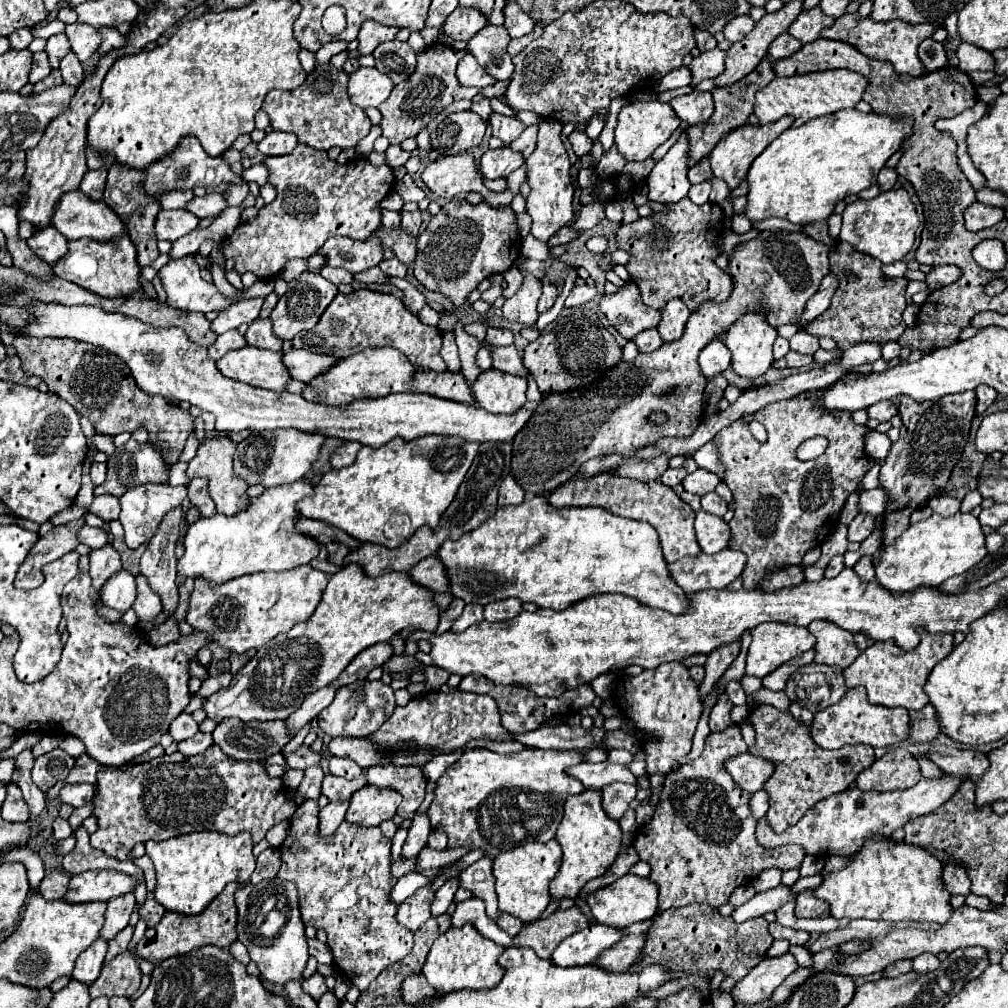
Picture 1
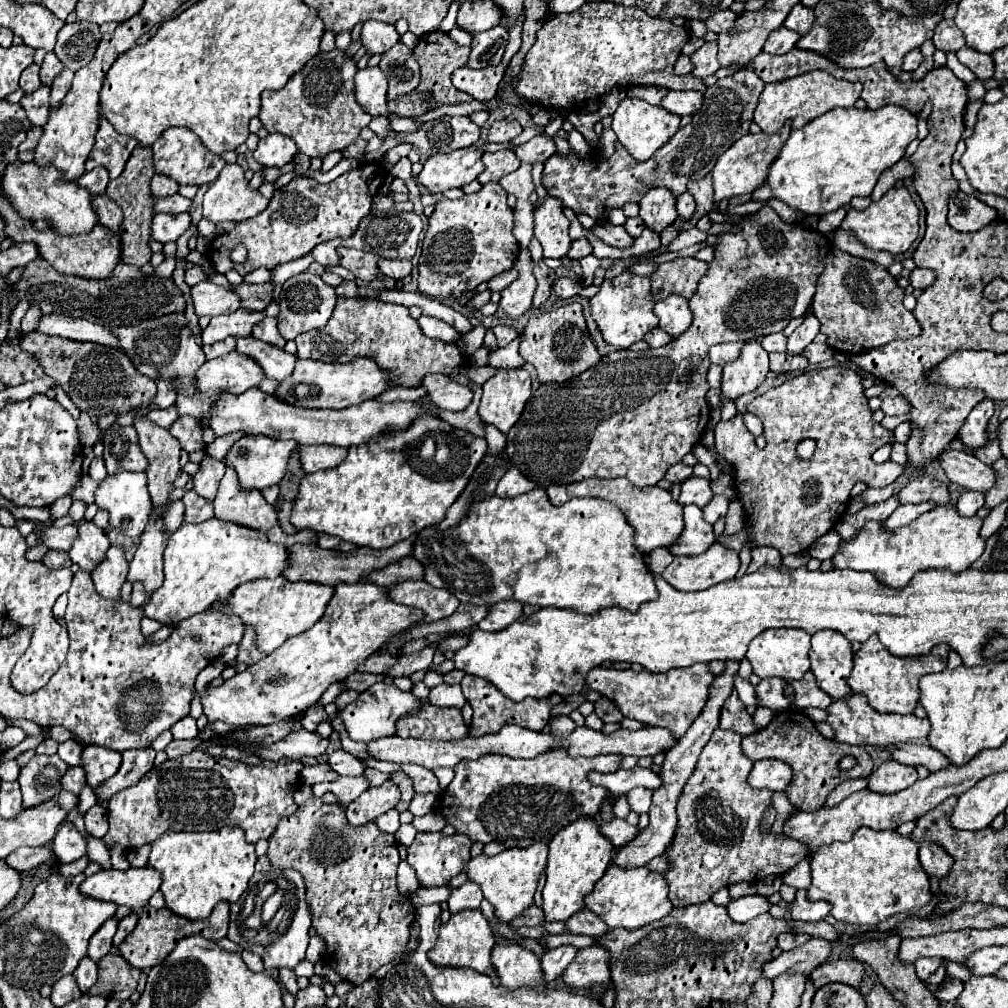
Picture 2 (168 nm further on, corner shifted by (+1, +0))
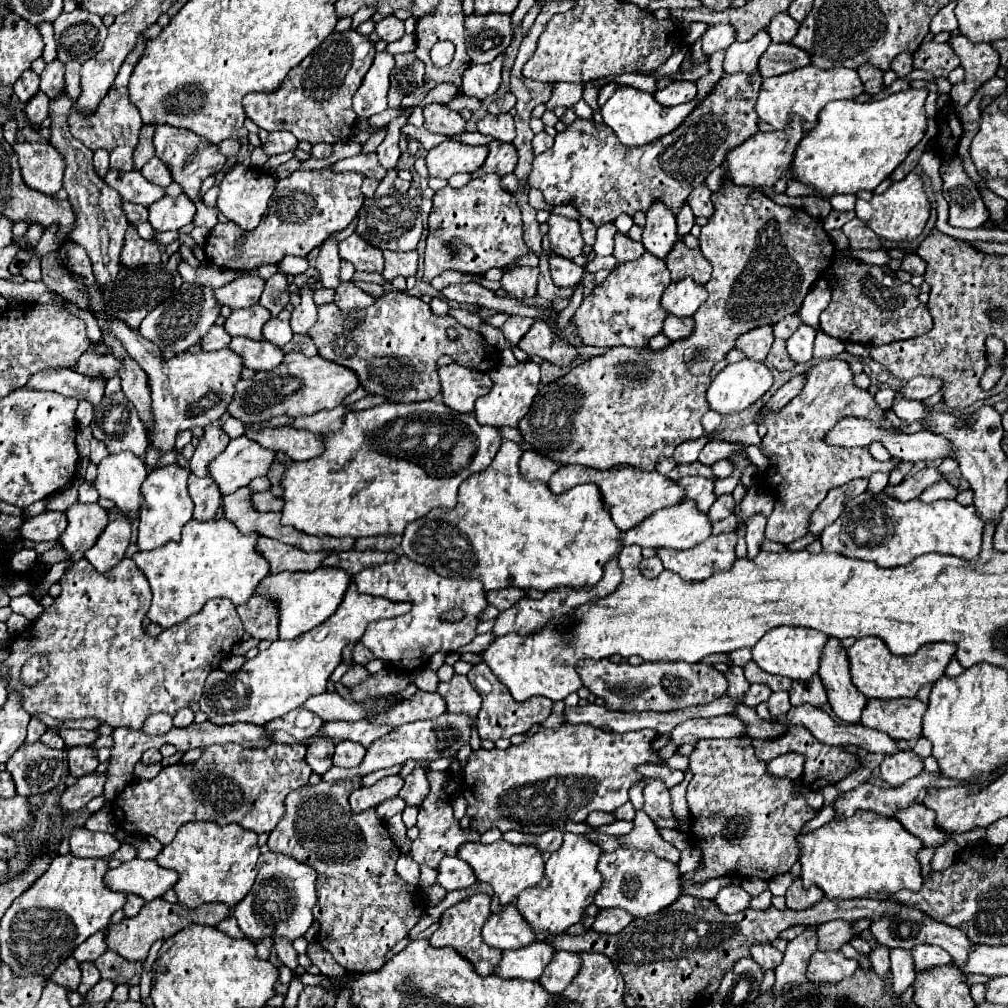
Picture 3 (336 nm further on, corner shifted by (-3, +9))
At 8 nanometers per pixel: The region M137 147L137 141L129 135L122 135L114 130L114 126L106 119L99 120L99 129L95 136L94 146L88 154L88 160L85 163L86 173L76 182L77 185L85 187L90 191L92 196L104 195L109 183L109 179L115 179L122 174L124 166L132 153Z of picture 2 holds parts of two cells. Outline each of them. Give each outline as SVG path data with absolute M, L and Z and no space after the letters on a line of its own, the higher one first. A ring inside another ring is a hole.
M101 118L85 169L90 171L96 167L105 167L109 179L115 179L122 174L132 150L136 147L137 141L134 138L117 133L110 122Z
M96 167L84 173L75 182L90 191L92 196L104 195L109 183L109 174L105 167Z

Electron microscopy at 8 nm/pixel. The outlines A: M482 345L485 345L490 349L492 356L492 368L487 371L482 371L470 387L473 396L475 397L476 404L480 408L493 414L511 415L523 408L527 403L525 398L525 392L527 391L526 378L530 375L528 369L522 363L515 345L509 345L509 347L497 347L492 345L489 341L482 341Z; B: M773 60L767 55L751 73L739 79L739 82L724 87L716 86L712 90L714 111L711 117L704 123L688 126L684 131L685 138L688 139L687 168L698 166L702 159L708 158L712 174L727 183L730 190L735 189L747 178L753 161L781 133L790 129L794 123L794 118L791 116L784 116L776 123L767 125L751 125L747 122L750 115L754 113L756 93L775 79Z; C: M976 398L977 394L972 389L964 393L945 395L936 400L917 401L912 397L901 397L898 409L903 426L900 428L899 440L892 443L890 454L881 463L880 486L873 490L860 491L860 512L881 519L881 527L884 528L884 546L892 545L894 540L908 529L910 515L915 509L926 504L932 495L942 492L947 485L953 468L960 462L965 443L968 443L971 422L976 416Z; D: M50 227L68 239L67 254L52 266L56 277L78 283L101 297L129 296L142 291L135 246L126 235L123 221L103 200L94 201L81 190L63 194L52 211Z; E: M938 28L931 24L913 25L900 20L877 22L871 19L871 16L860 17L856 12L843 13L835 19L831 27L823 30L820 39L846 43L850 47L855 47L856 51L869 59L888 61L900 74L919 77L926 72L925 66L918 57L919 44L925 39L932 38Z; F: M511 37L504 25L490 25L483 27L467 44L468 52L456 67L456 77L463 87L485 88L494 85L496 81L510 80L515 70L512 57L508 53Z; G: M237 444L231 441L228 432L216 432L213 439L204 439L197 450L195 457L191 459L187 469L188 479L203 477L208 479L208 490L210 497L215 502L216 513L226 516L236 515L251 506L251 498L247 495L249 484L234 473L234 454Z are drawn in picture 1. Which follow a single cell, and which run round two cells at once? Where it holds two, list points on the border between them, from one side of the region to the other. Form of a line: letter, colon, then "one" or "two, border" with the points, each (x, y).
A: two, border (492, 368), (514, 373), (525, 378)
B: two, border (747, 124), (732, 130), (714, 147), (708, 158)
C: two, border (879, 486), (886, 490), (890, 498), (882, 512), (881, 518)
D: two, border (125, 234), (123, 233), (105, 241), (86, 237), (68, 240)
E: one
F: two, border (468, 51), (476, 62), (496, 80)
G: one

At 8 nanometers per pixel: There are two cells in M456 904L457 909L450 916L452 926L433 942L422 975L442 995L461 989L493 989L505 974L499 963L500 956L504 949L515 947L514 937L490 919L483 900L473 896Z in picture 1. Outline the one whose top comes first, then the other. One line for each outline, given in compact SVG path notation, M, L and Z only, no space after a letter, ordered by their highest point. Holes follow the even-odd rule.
M473 896L456 904L457 909L450 916L452 927L461 927L465 923L471 923L481 935L495 941L500 947L504 949L515 947L514 937L508 935L487 915L483 900Z
M465 923L461 927L451 926L433 942L423 964L422 975L432 987L435 987L436 992L442 995L461 989L471 991L493 989L499 985L505 974L499 963L503 950L498 943L481 935L471 923Z

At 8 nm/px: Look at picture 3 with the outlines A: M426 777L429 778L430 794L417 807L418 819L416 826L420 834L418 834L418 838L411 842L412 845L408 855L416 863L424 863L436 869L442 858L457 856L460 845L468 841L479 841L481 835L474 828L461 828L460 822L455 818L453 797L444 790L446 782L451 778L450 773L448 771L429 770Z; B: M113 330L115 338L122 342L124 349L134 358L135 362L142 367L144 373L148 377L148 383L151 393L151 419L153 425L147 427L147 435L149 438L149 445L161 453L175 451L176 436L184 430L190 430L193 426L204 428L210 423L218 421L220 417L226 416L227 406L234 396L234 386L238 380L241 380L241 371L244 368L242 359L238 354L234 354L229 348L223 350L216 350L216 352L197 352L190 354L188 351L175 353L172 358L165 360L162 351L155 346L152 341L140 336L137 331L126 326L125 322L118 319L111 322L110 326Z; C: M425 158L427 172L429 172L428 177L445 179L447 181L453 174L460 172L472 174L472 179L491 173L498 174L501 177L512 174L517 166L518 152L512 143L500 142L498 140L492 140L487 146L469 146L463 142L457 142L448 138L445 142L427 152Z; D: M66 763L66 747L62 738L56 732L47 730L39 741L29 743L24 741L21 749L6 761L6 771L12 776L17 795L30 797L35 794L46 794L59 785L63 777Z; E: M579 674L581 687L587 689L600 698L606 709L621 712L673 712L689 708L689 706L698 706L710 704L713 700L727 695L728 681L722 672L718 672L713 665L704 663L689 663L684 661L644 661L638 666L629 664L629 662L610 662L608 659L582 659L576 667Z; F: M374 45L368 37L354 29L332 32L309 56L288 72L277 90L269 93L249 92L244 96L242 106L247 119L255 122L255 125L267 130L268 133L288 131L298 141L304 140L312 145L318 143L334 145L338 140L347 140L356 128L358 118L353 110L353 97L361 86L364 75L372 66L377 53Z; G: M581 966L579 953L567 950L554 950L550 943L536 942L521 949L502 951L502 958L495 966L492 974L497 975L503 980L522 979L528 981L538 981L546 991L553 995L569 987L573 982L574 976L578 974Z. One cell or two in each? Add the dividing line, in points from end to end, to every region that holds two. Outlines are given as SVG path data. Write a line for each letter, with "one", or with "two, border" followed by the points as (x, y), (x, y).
A: one
B: one
C: two, border (487, 145), (488, 152), (483, 163), (472, 174)
D: two, border (39, 741), (52, 748), (65, 749)
E: one
F: one
G: two, border (555, 950), (542, 970), (541, 976), (536, 980)

